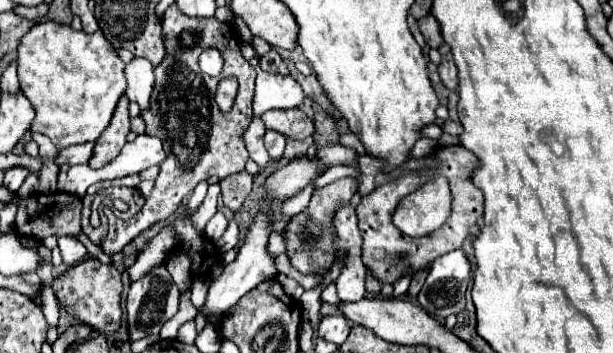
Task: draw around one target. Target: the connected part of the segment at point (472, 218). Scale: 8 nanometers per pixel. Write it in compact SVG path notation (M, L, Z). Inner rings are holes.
M459 144L457 146L439 146L431 156L437 160L435 168L411 170L411 172L383 184L383 186L377 186L369 196L363 196L357 206L359 228L361 228L361 236L363 236L363 262L379 278L379 282L393 284L401 276L413 274L413 272L429 266L435 258L439 258L455 248L461 248L463 240L469 234L469 228L475 226L479 222L479 218L483 216L483 194L473 186L473 182L469 178L469 172L475 168L477 158ZM435 176L443 176L449 182L451 196L453 196L451 216L447 218L447 222L439 230L435 230L429 236L423 236L423 238L405 236L393 224L395 206L401 202L401 198L419 190L421 184L425 184L427 180L431 180Z

